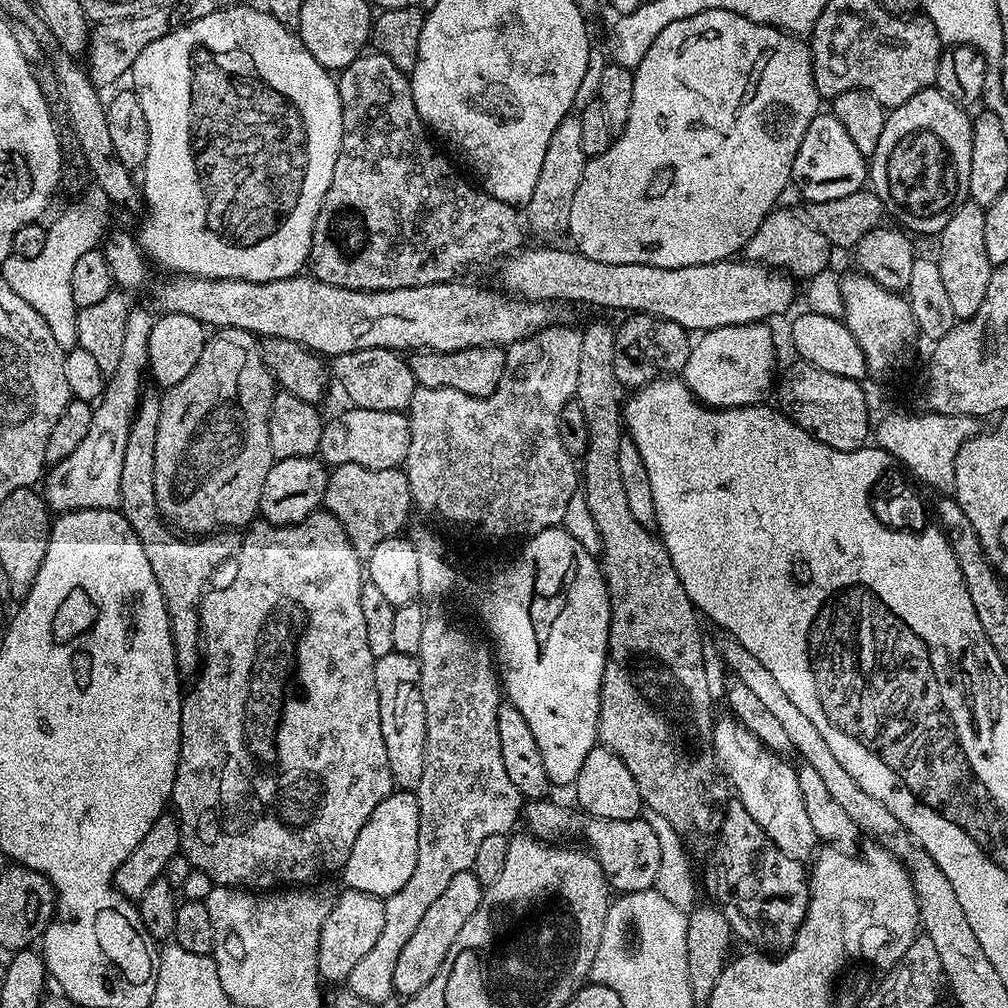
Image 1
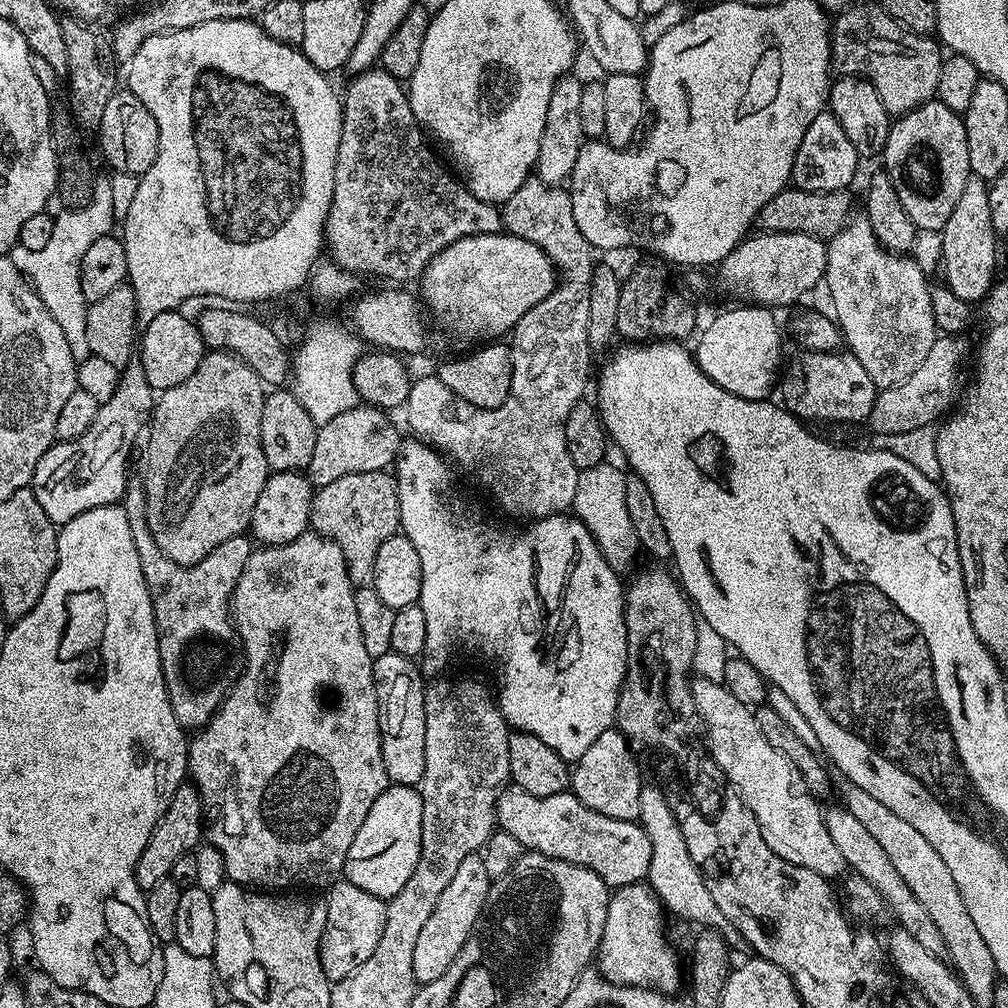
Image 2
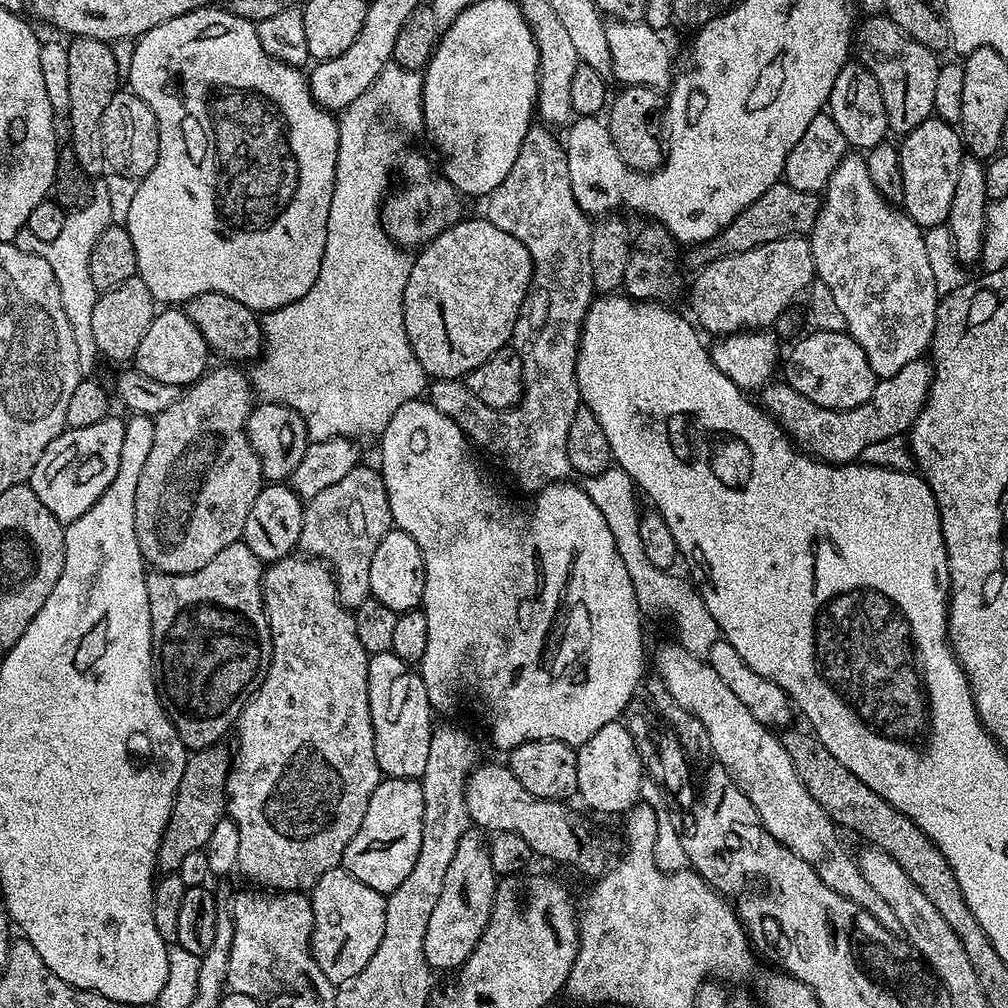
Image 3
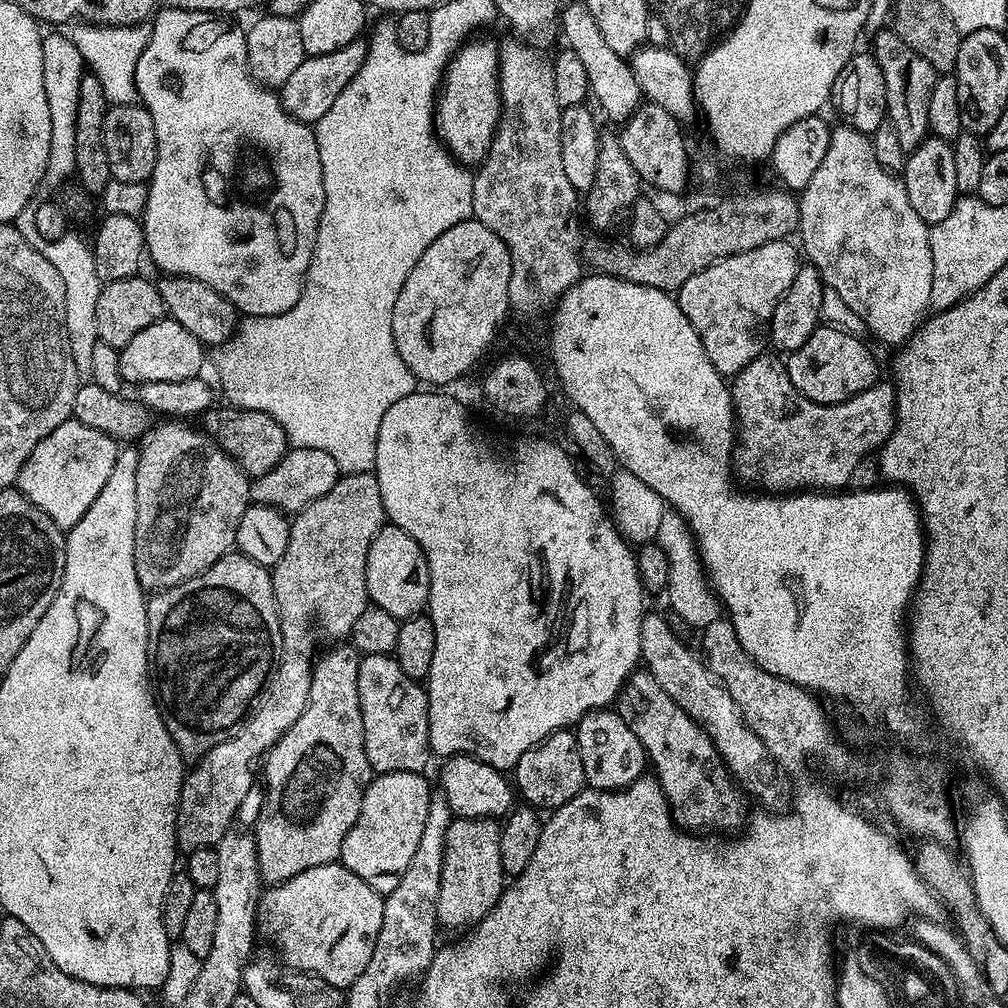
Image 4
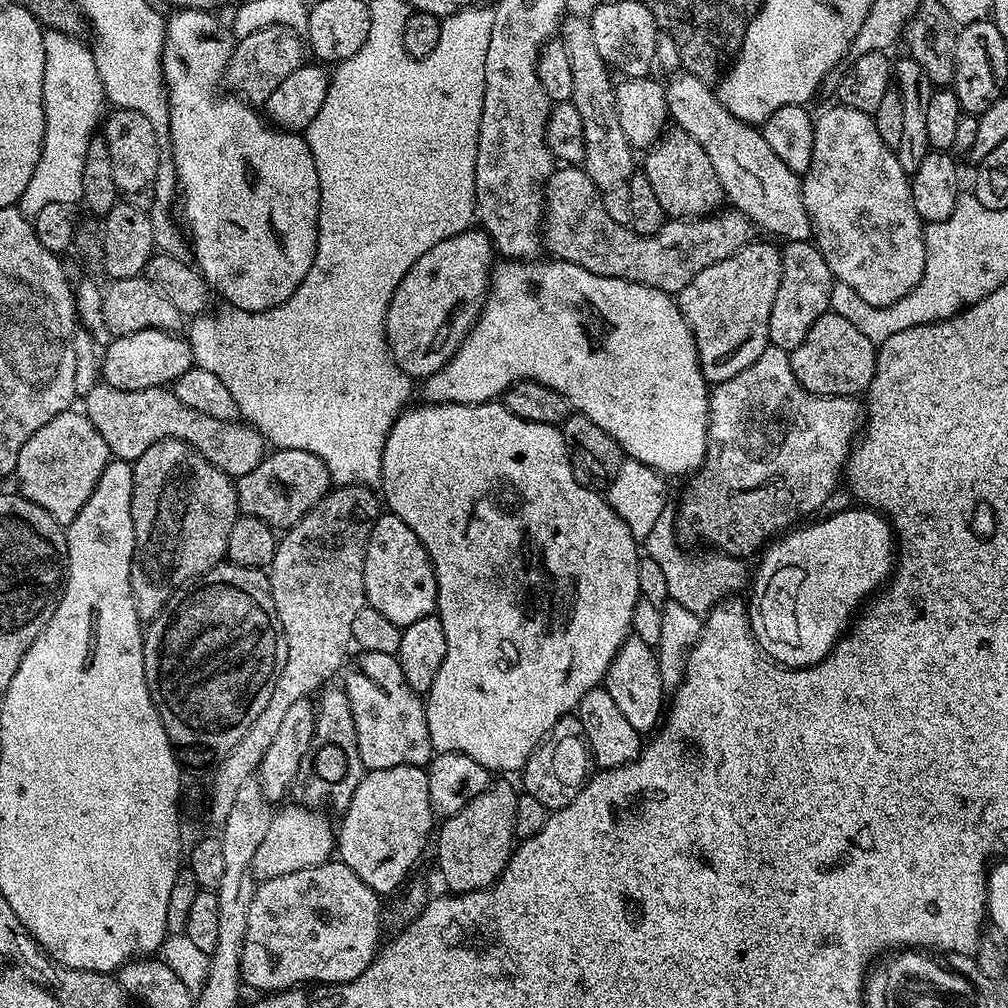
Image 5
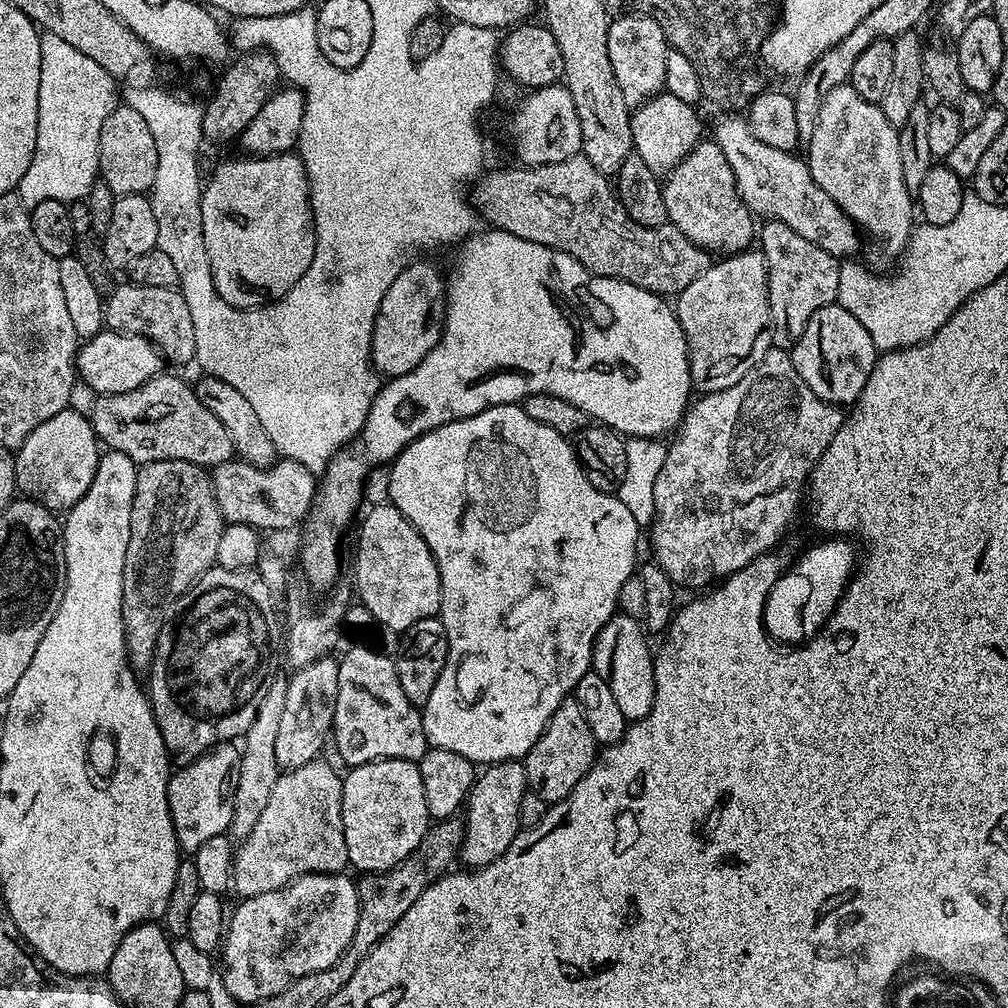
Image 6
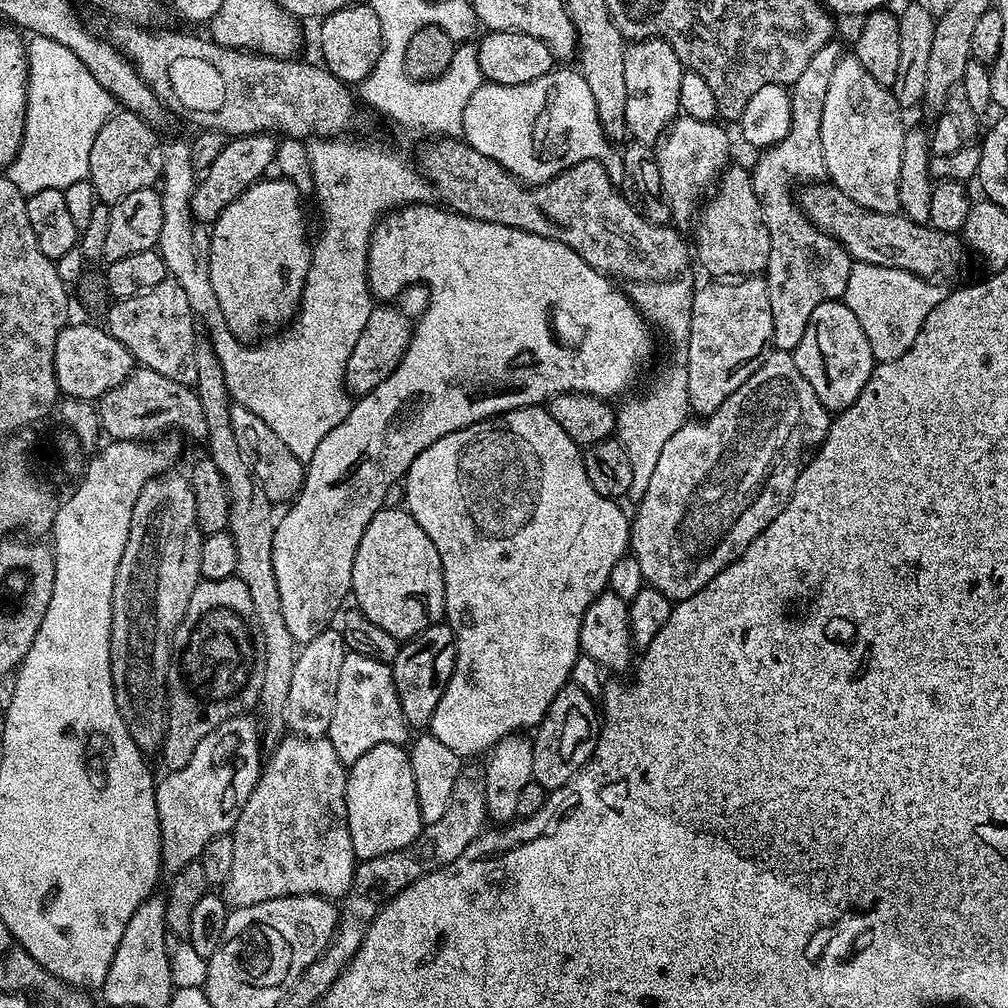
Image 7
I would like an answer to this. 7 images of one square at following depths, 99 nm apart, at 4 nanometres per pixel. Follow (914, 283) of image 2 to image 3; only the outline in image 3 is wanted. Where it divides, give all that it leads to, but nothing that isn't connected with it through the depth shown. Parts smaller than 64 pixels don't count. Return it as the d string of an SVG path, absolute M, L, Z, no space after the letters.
M849 154L838 162L838 170L830 174L828 184L822 189L820 213L810 233L814 266L817 277L830 286L842 318L846 318L848 335L862 346L878 378L898 374L902 366L910 366L910 362L921 359L932 342L941 293L934 282L924 238L921 225L915 224L907 211L887 200L878 186L870 182L870 170L866 170L863 155Z

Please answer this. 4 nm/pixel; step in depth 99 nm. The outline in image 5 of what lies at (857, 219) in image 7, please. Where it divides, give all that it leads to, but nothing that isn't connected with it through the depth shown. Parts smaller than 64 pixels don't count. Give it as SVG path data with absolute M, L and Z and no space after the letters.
M676 74L667 81L666 91L668 94L668 113L671 119L676 120L675 127L682 132L688 132L706 155L710 157L710 163L718 174L718 182L722 182L722 190L727 203L735 211L746 214L746 218L752 221L757 229L770 232L782 237L785 241L809 241L813 235L812 220L805 210L803 192L803 179L797 172L790 170L770 145L766 142L763 131L759 127L742 122L722 106L720 99L716 97L715 91L696 76L687 74Z

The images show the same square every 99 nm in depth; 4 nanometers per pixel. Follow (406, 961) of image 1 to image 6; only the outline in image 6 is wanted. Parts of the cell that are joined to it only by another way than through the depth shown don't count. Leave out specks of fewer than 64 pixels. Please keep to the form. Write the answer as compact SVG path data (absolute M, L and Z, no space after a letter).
M520 762L490 764L477 775L466 801L468 816L464 820L464 840L458 853L461 865L469 869L481 868L508 852L510 842L514 842L522 830L520 807L524 804L524 792L526 796L528 791L526 770Z

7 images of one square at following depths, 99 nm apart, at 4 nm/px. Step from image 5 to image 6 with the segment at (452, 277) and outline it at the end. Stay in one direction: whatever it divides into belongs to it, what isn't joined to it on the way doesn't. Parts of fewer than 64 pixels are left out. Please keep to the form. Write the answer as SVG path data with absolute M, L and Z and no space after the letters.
M417 259L390 282L390 290L382 297L382 306L374 318L372 331L372 367L381 377L404 376L430 350L434 350L444 332L446 307L446 276L428 260Z

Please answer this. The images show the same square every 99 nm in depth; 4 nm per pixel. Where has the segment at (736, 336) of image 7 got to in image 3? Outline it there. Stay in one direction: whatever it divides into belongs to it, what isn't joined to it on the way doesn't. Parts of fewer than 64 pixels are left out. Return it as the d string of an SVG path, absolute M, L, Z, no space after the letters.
M787 236L774 242L766 242L754 250L746 250L733 256L720 256L703 265L699 271L692 284L691 315L705 333L713 332L713 337L716 338L749 330L771 329L776 319L795 305L792 303L795 302L796 295L799 292L800 295L807 293L813 280L817 279L812 246L803 236Z

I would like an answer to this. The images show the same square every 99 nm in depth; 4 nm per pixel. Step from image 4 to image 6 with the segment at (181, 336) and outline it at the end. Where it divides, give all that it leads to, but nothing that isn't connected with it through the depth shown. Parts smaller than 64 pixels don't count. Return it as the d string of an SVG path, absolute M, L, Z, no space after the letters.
M103 330L96 336L85 339L76 353L76 375L97 394L126 394L147 380L161 375L162 357L160 352L145 336L130 336L126 332Z

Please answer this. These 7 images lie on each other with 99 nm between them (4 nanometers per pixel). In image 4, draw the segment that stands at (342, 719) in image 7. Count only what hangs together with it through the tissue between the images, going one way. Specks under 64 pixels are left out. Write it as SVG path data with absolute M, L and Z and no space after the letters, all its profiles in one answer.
M374 654L364 656L358 666L358 698L362 710L364 727L364 749L373 773L381 772L419 772L425 771L432 747L428 741L428 694L417 681L411 680L398 666L395 655Z

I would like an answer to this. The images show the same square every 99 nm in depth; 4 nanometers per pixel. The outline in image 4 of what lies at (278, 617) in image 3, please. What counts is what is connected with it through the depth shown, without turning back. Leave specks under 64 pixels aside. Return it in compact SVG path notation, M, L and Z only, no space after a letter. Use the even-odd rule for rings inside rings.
M332 646L324 657L315 661L310 682L310 697L304 713L286 730L286 734L273 746L262 761L262 791L264 801L254 825L254 839L260 878L265 885L281 884L302 870L314 866L334 864L339 861L342 842L346 834L358 822L358 810L362 810L362 798L368 784L374 779L370 762L364 749L364 727L362 710L358 698L358 666L361 657L351 646ZM318 696L348 696L344 704L336 704L332 712L324 704L316 701Z

